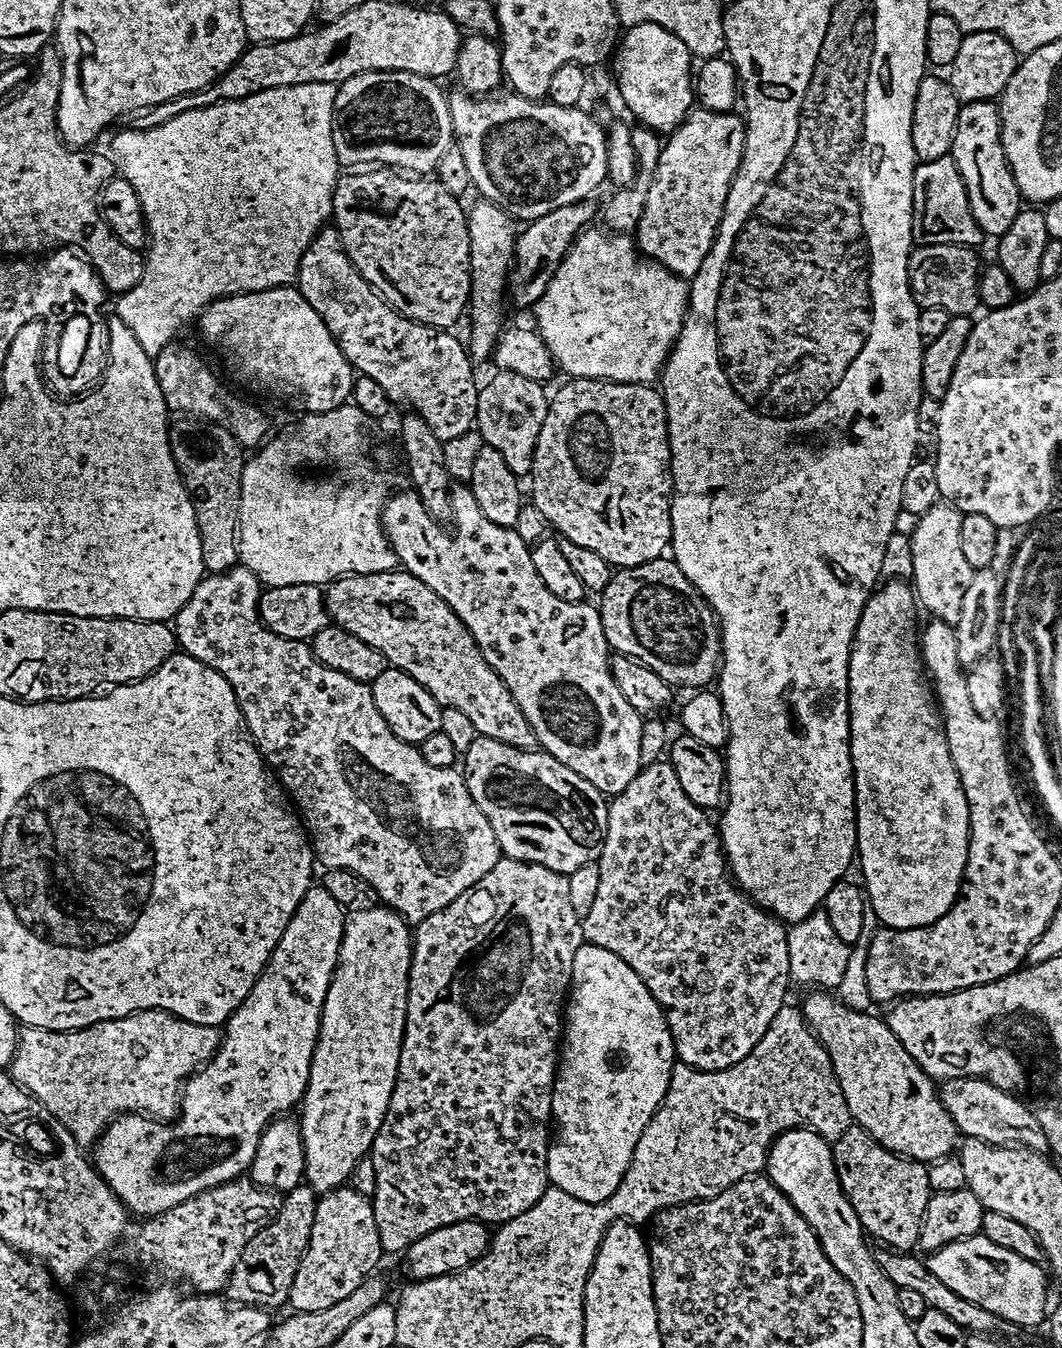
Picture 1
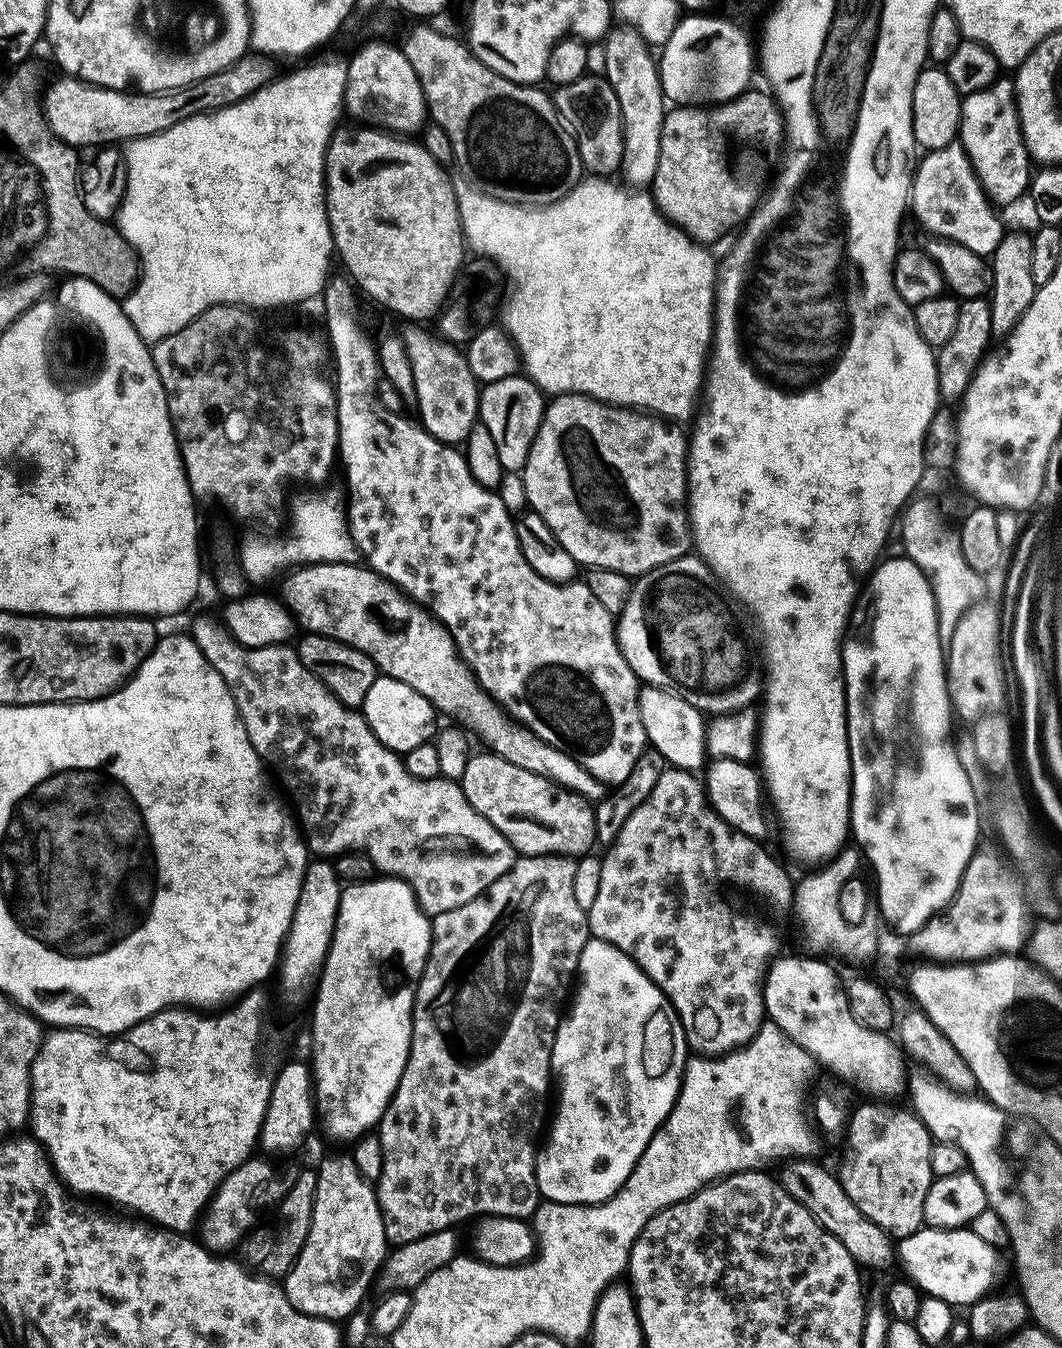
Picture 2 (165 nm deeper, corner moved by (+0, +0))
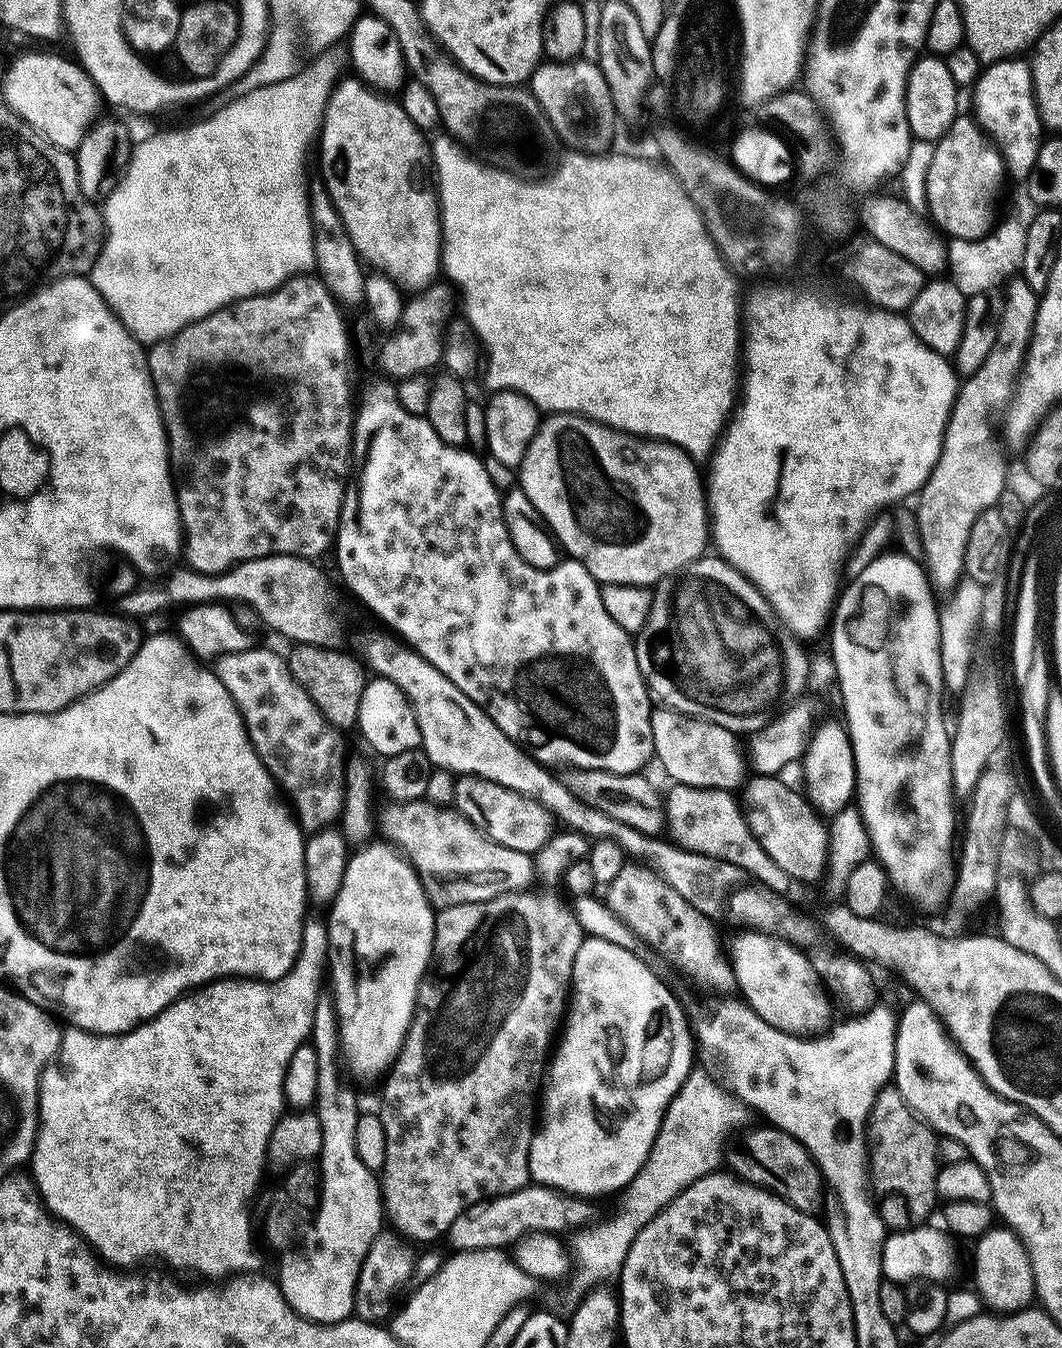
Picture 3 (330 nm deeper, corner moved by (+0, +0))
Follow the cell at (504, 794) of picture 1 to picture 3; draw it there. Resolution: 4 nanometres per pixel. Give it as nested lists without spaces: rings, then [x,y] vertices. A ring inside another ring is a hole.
[[[461,775],[455,781],[454,808],[465,820],[477,826],[482,825],[493,844],[501,844],[510,850],[539,853],[546,841],[554,835],[554,817],[542,805],[506,786],[496,785],[478,776]]]

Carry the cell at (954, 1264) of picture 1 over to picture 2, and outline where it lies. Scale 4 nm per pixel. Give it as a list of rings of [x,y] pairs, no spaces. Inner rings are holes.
[[[923,1227],[899,1241],[898,1260],[904,1263],[907,1277],[921,1293],[937,1296],[947,1304],[971,1306],[993,1291],[1000,1276],[1000,1256],[997,1249],[986,1246],[978,1234],[968,1228]]]

